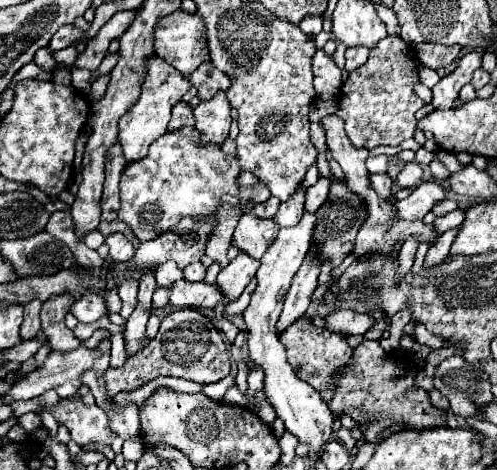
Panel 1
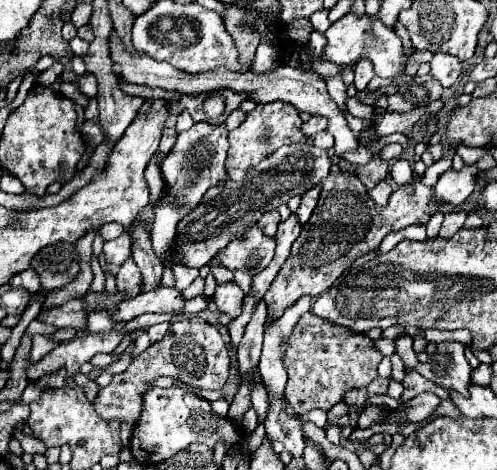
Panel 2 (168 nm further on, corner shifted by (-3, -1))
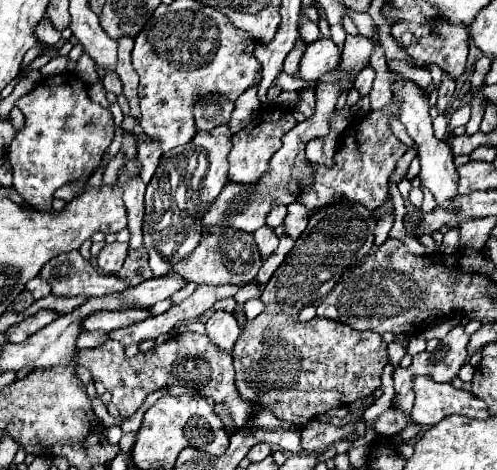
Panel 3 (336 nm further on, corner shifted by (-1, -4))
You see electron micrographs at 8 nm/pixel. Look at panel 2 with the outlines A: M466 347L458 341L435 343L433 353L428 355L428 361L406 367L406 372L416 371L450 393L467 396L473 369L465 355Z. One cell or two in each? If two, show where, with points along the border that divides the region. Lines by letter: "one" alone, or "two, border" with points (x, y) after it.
A: one

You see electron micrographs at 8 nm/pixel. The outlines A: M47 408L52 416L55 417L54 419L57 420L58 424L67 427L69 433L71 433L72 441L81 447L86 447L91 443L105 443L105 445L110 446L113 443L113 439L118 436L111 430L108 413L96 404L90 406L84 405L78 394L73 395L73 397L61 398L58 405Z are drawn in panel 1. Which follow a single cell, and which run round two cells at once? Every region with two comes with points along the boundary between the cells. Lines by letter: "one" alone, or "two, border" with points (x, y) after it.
A: one

